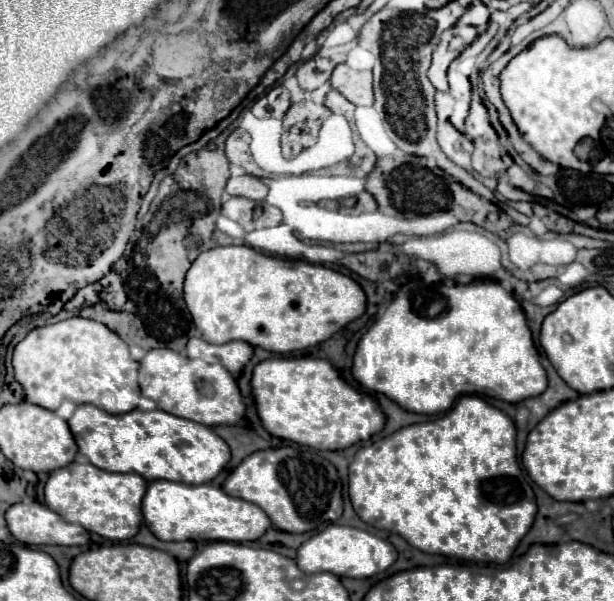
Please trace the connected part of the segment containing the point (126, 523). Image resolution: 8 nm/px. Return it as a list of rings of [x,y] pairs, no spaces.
[[[71,462],[69,466],[53,470],[49,474],[49,480],[45,484],[45,504],[53,512],[61,514],[61,518],[65,518],[67,522],[77,522],[85,526],[85,530],[95,532],[103,538],[129,540],[139,532],[141,526],[141,498],[145,496],[145,490],[147,490],[147,482],[139,474],[115,474],[101,470],[89,462]]]

